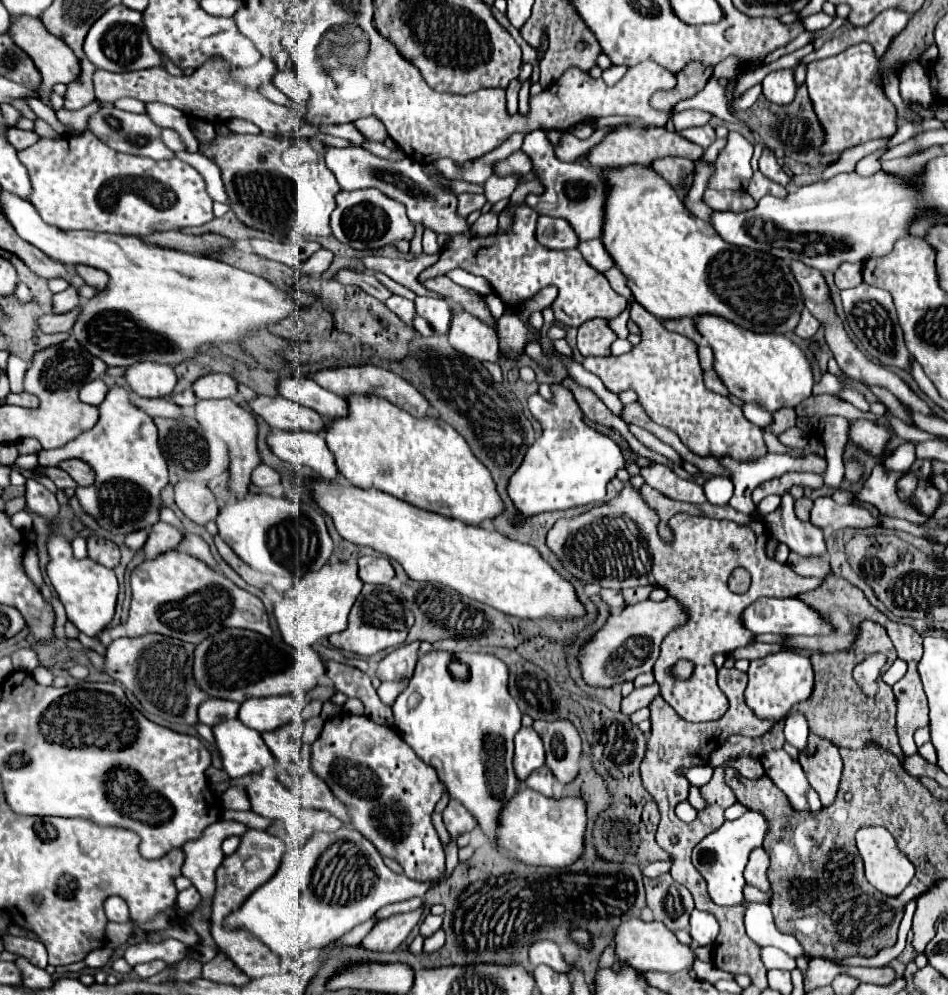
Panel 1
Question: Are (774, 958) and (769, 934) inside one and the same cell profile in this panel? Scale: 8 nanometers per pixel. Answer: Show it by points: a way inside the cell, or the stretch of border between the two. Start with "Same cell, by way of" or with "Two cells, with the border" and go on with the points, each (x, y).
Two cells, with the border (761, 947), (771, 946), (779, 948), (780, 950), (786, 952), (788, 956), (791, 956), (792, 958), (795, 958), (799, 961)

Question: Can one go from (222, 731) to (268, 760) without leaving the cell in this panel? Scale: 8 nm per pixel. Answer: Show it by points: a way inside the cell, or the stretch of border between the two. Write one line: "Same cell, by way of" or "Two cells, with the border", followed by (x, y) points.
Same cell, by way of (250, 745)

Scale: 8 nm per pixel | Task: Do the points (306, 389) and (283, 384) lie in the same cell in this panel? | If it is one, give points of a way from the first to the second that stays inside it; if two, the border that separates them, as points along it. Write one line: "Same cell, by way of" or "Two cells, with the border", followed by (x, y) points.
Same cell, by way of (295, 387)

